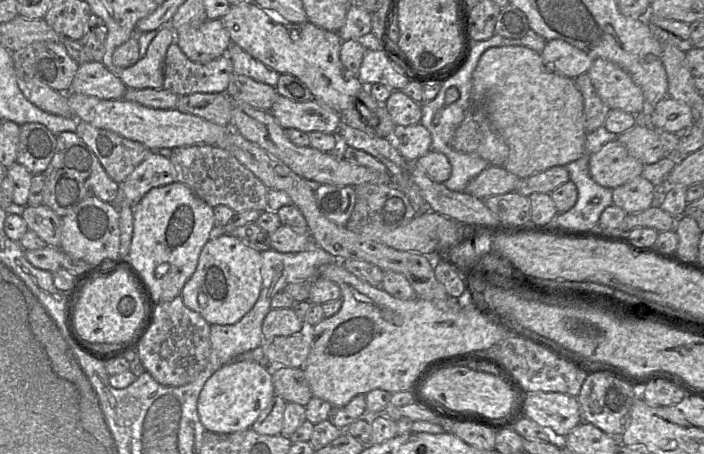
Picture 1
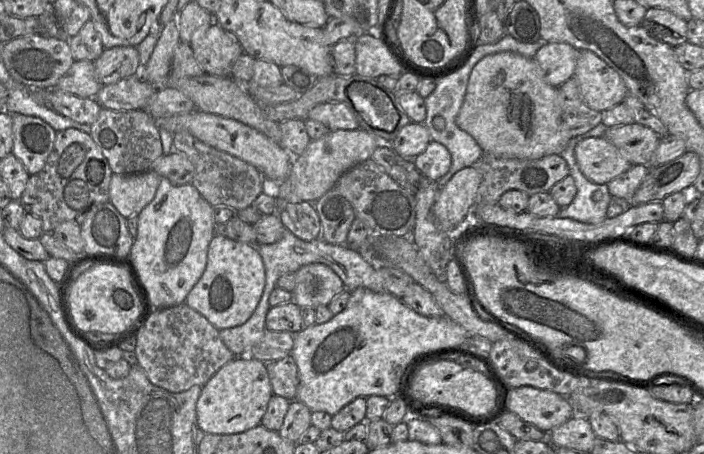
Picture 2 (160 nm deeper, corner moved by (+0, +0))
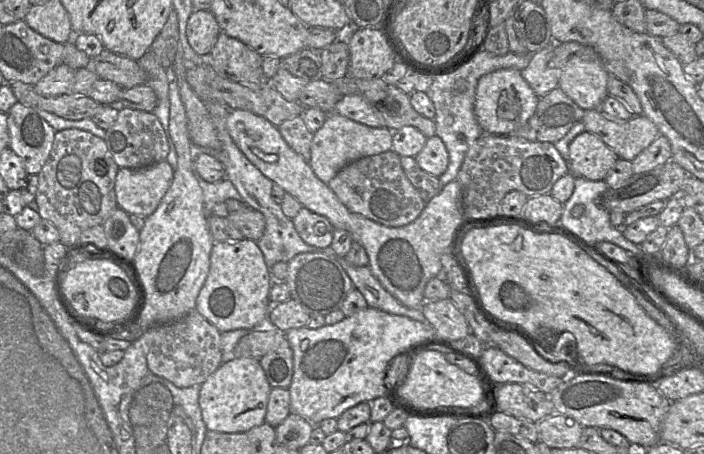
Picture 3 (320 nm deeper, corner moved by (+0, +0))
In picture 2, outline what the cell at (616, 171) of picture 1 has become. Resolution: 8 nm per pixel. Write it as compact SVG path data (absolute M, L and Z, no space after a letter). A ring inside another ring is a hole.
M604 137L579 142L575 157L581 173L595 184L608 184L631 167L626 156Z

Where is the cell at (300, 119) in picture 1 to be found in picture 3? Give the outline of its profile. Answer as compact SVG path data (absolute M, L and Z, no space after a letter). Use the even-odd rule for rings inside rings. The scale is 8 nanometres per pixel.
M360 95L343 96L333 112L366 126L385 127L381 112Z

